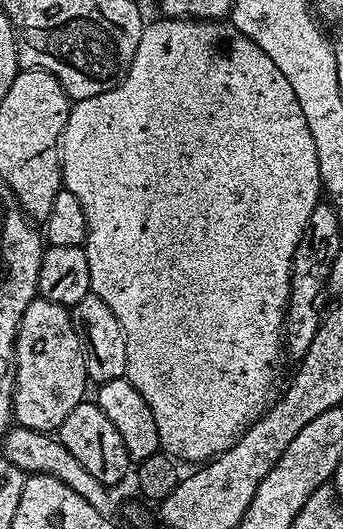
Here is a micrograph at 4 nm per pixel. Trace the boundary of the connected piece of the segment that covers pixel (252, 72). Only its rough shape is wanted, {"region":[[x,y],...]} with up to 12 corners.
{"region":[[223,21],[144,26],[63,187],[160,448],[267,410],[317,145]]}

